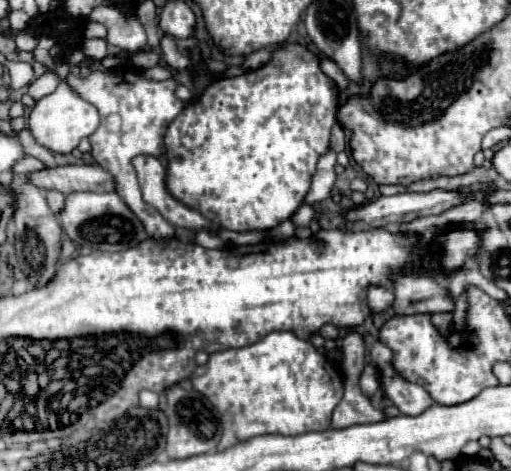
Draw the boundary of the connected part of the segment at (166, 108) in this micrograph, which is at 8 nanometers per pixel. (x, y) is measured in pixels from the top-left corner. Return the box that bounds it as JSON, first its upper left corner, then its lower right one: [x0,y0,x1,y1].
[67,66,183,238]

